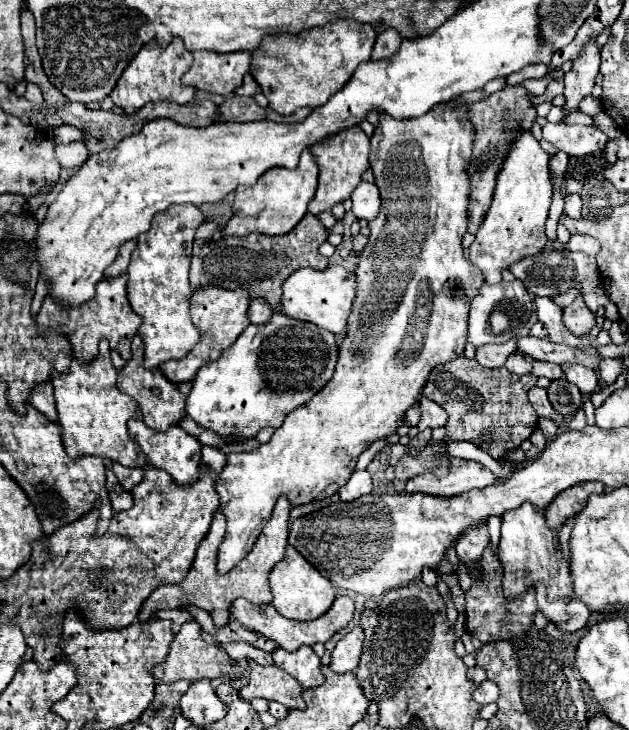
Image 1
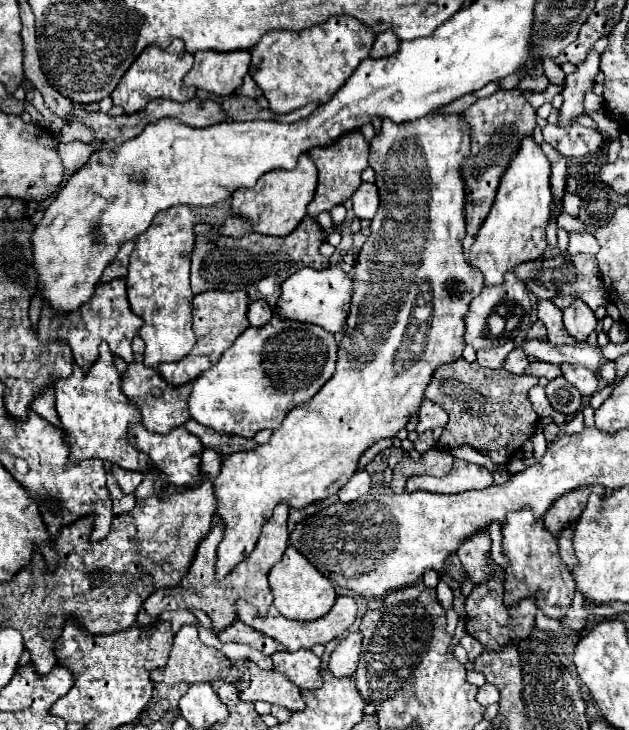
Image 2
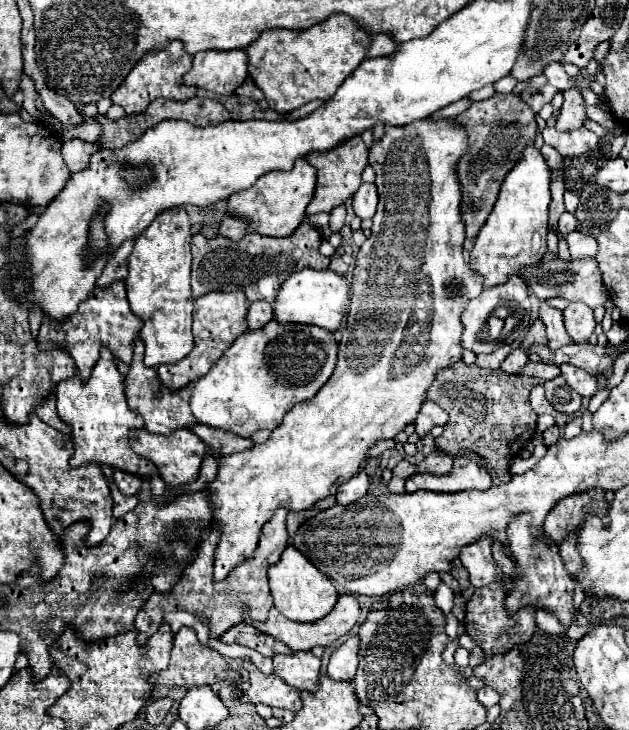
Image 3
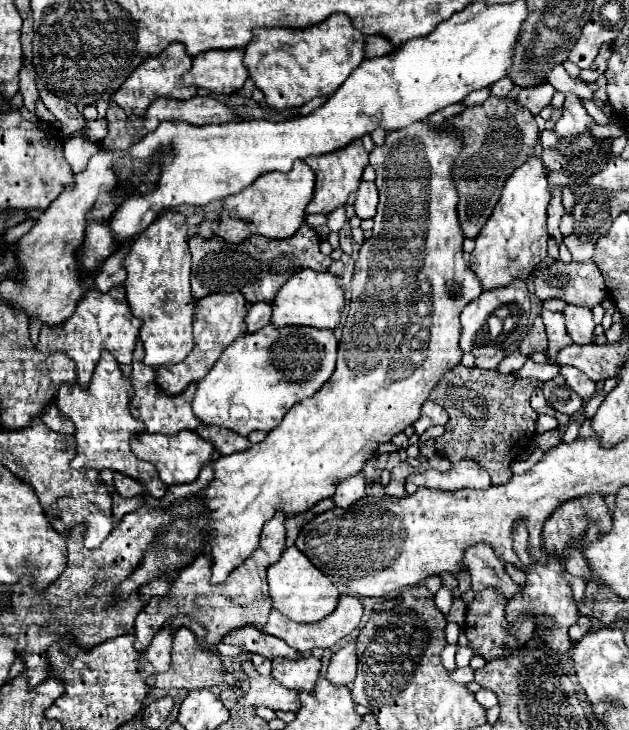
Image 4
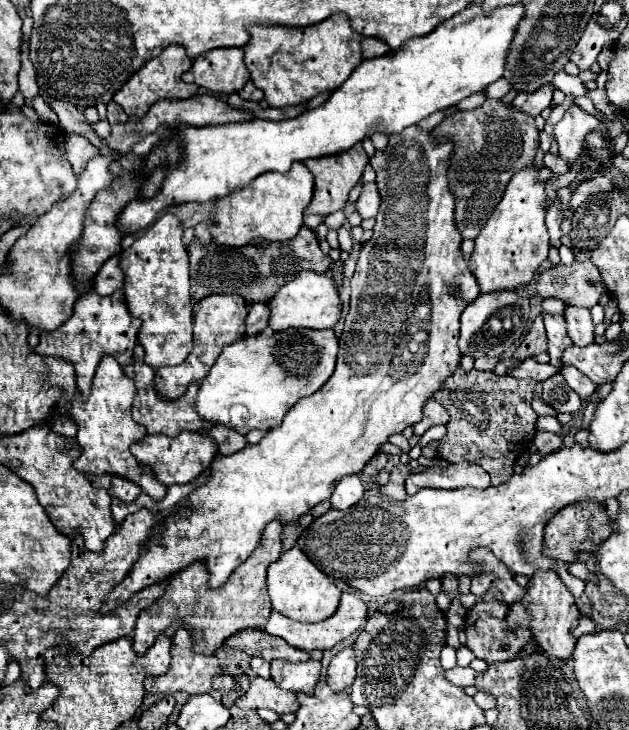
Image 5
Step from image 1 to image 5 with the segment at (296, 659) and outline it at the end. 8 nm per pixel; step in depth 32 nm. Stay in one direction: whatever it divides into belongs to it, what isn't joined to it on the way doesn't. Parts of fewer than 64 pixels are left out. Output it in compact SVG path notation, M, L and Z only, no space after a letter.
M312 658L306 660L304 664L290 664L284 660L272 660L272 678L284 690L312 694L316 682L320 678L320 662L312 660Z

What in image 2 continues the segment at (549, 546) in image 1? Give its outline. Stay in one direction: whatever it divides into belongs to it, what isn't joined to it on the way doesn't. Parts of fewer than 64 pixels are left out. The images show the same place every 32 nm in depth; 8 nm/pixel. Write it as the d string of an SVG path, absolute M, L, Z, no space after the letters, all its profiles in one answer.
M522 508L520 512L510 512L506 516L506 522L502 526L502 552L508 558L508 566L506 566L506 574L504 574L504 604L516 604L518 600L522 600L526 596L536 596L538 590L544 592L548 604L560 604L564 608L572 604L574 578L560 558L558 549L556 536L552 536L552 532L548 532L544 528L544 520L536 520L536 516L532 516L530 508Z

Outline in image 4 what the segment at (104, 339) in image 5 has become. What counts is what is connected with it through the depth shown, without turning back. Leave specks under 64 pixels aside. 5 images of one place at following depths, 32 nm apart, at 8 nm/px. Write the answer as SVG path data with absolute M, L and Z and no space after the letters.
M116 286L110 292L98 292L96 288L86 294L86 306L78 306L78 310L62 324L48 326L44 324L40 330L40 340L36 348L40 352L64 352L76 362L76 378L82 386L86 386L92 378L92 372L100 360L100 350L110 350L112 356L120 364L132 362L134 342L138 338L138 330L142 322L130 312L126 302L124 286Z

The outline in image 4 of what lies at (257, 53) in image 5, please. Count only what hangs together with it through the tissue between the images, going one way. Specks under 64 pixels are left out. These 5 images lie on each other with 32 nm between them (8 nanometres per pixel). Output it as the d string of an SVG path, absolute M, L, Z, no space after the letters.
M332 14L328 20L306 30L260 28L244 48L244 64L250 78L264 92L272 110L300 108L316 96L330 98L350 72L364 60L366 36L352 26L346 14Z

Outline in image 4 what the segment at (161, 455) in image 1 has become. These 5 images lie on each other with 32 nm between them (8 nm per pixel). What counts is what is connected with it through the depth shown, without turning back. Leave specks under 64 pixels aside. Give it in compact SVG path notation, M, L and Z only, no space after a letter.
M180 430L174 436L164 436L164 434L150 434L150 432L140 432L140 436L132 438L132 452L140 458L140 460L148 460L156 466L160 480L166 486L176 486L176 484L186 484L186 482L194 482L198 478L200 468L204 466L204 462L212 460L214 456L214 448L210 442L202 440L196 432L192 430Z

